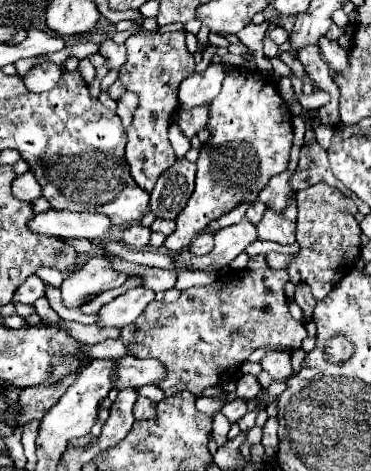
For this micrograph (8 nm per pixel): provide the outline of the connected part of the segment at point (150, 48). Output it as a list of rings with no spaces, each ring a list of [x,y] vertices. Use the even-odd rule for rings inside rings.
[[[142,31],[126,39],[126,49],[128,57],[120,69],[120,81],[126,91],[136,93],[140,99],[138,109],[134,111],[132,125],[126,129],[126,161],[138,187],[150,193],[156,179],[176,161],[174,149],[168,141],[168,129],[178,111],[178,85],[196,71],[196,61],[186,49],[184,31],[162,35]]]

